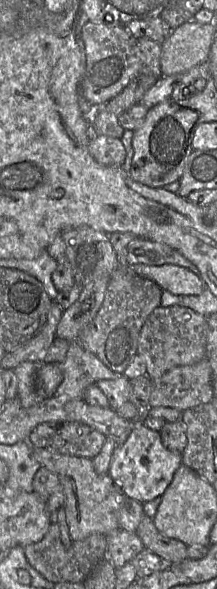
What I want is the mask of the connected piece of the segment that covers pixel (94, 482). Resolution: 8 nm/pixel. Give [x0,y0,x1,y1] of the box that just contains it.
[33,447,125,542]

